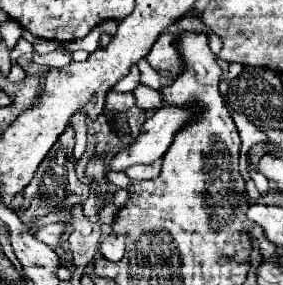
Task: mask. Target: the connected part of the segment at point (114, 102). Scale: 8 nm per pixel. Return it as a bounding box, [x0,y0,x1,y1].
[103,90,135,112]

